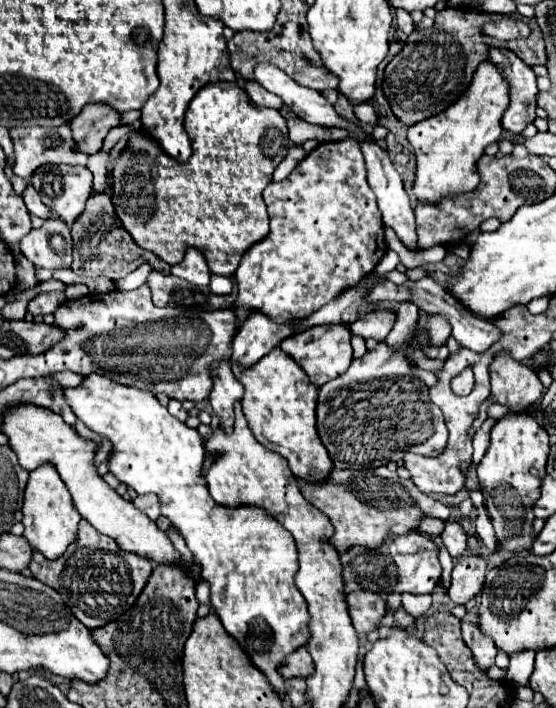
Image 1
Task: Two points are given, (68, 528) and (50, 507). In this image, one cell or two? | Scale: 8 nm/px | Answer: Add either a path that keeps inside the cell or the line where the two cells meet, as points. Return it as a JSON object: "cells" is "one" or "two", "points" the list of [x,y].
{"cells":"one","points":[[53,523]]}

